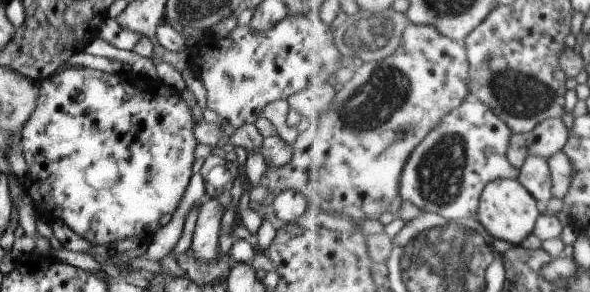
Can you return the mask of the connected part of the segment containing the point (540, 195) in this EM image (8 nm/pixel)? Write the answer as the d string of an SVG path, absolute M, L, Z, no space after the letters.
M530 153L519 179L538 200L549 202L555 197L552 169L545 158L532 156Z

